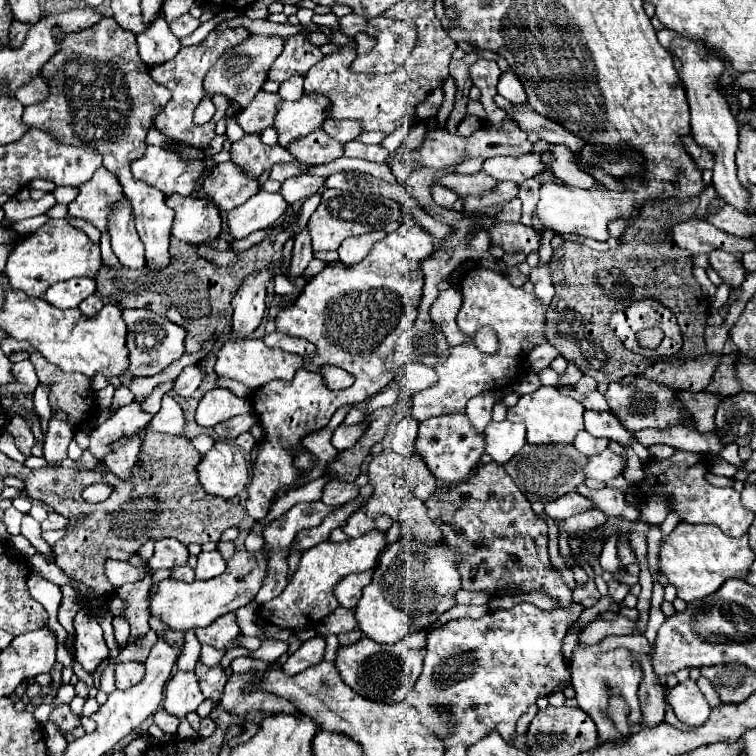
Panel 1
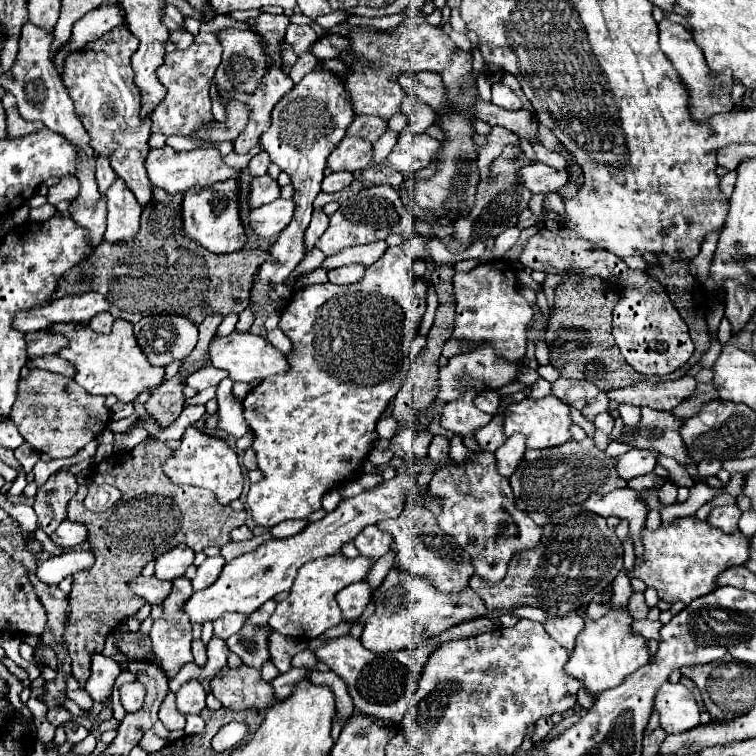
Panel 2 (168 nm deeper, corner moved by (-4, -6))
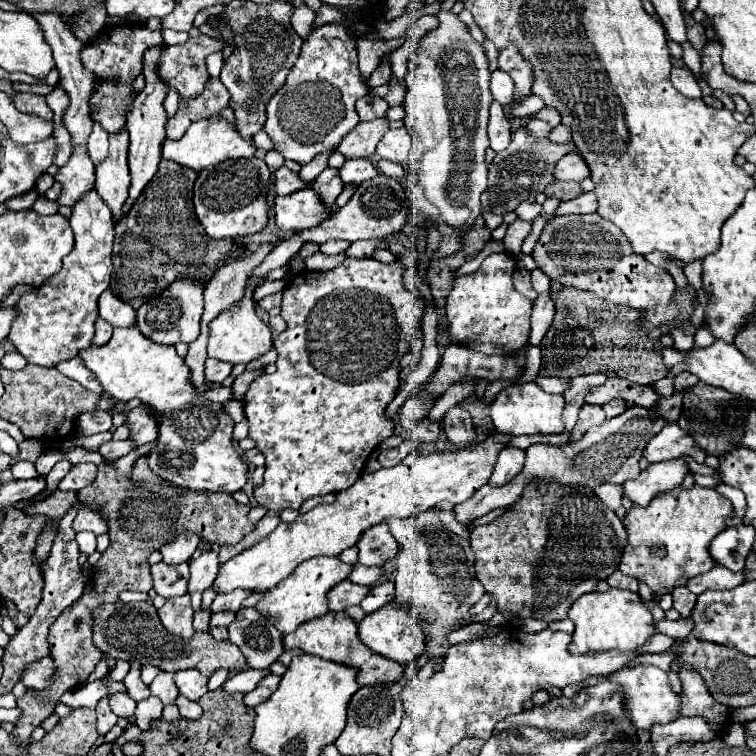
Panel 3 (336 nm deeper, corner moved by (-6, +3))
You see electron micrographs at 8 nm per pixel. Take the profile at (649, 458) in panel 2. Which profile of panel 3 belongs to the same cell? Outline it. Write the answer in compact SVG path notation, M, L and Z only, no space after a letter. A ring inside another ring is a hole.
M669 423L667 427L663 427L663 431L647 443L643 455L649 463L669 461L681 455L691 455L695 461L705 463L705 453L695 447L695 441L687 433L683 433L677 423Z

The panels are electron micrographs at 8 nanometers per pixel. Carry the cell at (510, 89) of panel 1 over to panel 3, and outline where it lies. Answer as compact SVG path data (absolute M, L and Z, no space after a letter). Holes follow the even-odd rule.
M497 69L491 75L491 93L493 93L493 99L499 101L503 107L511 105L511 101L515 99L515 85L513 85L511 77Z

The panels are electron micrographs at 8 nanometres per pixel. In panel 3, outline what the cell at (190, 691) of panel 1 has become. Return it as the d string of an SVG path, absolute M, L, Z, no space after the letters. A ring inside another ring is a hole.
M183 669L175 673L175 685L179 693L191 701L197 701L207 693L207 677L203 677L197 669Z

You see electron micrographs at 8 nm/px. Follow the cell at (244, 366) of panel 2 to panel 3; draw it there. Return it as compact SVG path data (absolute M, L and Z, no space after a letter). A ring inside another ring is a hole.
M251 289L245 293L245 297L231 309L219 313L209 323L209 357L215 357L219 361L227 361L231 365L247 365L267 353L273 347L271 329L255 315L255 303L251 299Z

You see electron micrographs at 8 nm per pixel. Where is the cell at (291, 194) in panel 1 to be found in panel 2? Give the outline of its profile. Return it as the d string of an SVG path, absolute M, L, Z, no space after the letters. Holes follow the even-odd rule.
M333 172L323 180L323 192L339 192L347 188L353 180L355 176L351 172Z

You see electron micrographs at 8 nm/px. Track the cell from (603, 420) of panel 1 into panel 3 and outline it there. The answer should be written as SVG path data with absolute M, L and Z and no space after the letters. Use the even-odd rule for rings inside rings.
M615 399L615 401L609 401L607 405L603 405L603 411L605 411L607 417L617 417L617 415L621 415L625 409L627 409L627 405L625 405L621 399Z

